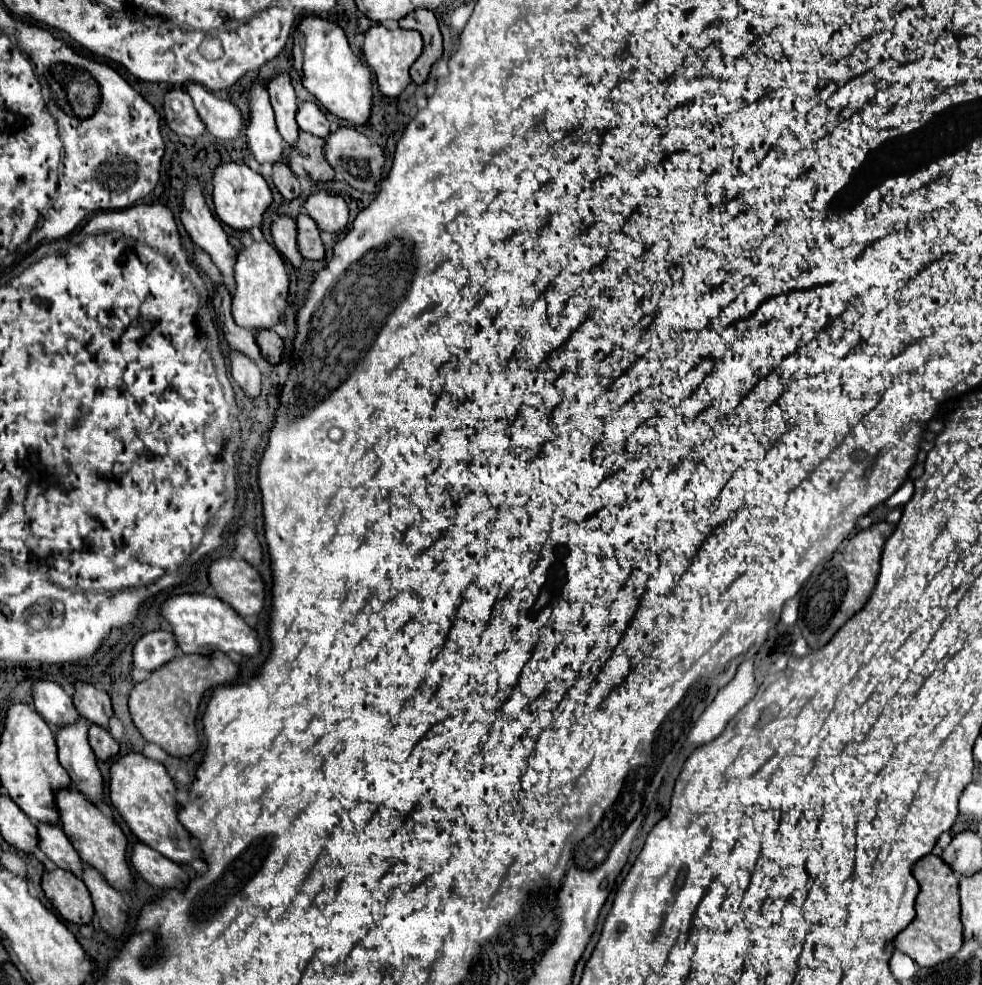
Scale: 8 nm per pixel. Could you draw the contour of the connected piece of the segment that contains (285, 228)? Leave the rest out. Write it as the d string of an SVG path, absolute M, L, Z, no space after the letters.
M278 217L272 225L272 239L276 249L298 269L304 257L300 255L296 245L296 223L290 217Z

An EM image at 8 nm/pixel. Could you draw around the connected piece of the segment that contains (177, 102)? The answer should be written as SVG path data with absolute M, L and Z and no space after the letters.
M174 89L164 97L164 115L168 127L184 137L202 137L206 125L202 123L190 95L184 89Z

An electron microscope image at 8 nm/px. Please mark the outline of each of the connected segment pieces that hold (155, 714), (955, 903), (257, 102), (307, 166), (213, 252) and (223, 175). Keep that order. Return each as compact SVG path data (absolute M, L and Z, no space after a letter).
M212 653L212 655L182 655L172 659L170 663L166 663L162 669L154 671L150 675L150 679L146 679L144 683L138 683L132 693L130 693L130 713L132 719L138 727L138 731L142 733L142 737L148 743L156 743L160 745L164 751L168 751L174 757L188 757L194 751L198 751L200 747L200 735L198 735L198 713L200 713L200 705L204 703L204 695L218 687L218 685L226 685L232 683L238 677L238 665L234 665L226 653Z
M936 855L922 857L912 867L914 877L918 877L920 893L916 897L916 917L914 921L896 935L894 947L908 957L912 957L922 967L934 967L942 961L954 957L962 947L962 921L960 921L960 899L958 899L958 877L954 871Z
M254 85L250 91L250 121L246 127L246 137L260 165L278 163L284 159L286 143L276 129L270 97L262 85Z
M300 131L298 145L294 145L294 149L290 151L292 157L288 165L298 177L310 179L314 183L334 181L334 169L328 165L324 157L324 139Z
M188 179L188 181L186 181L186 193L184 193L184 205L182 205L182 215L180 215L180 219L182 219L184 229L190 233L192 241L194 241L198 247L202 247L202 249L212 257L214 265L218 267L218 271L220 271L220 275L222 275L224 287L226 287L230 293L234 293L234 287L236 287L236 281L234 281L234 263L236 263L238 251L230 245L228 235L226 235L226 231L222 229L220 221L214 219L214 215L212 215L210 209L206 207L204 197L202 197L202 193L200 193L200 187L198 187L198 181L196 181L196 179Z
M226 163L214 171L212 185L214 185L212 199L214 199L216 215L220 217L220 221L224 221L228 227L242 229L242 231L262 225L262 217L266 209L272 205L272 191L262 175L254 173L244 163Z

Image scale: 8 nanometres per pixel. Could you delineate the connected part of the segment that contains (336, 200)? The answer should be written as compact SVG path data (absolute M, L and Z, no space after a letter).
M318 191L306 199L304 209L316 221L320 231L338 235L348 225L348 205L340 195L336 197L328 191Z

